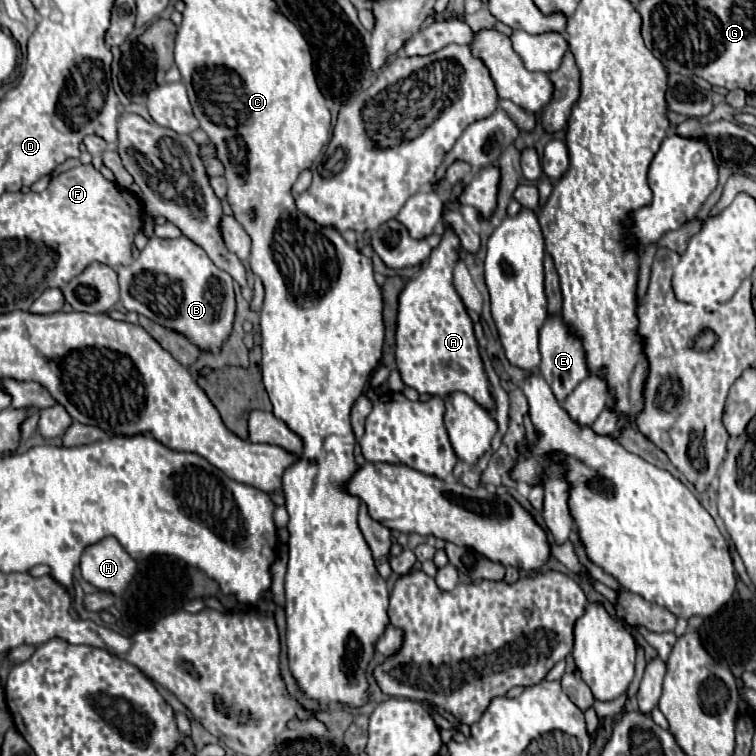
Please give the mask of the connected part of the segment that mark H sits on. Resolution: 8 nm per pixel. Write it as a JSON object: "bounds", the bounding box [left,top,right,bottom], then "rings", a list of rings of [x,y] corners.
{"bounds":[80,539,136,597],"rings":[[[102,539],[94,547],[88,547],[80,559],[82,577],[100,591],[108,591],[114,597],[122,597],[128,583],[136,573],[136,561],[126,555],[116,539]]]}

